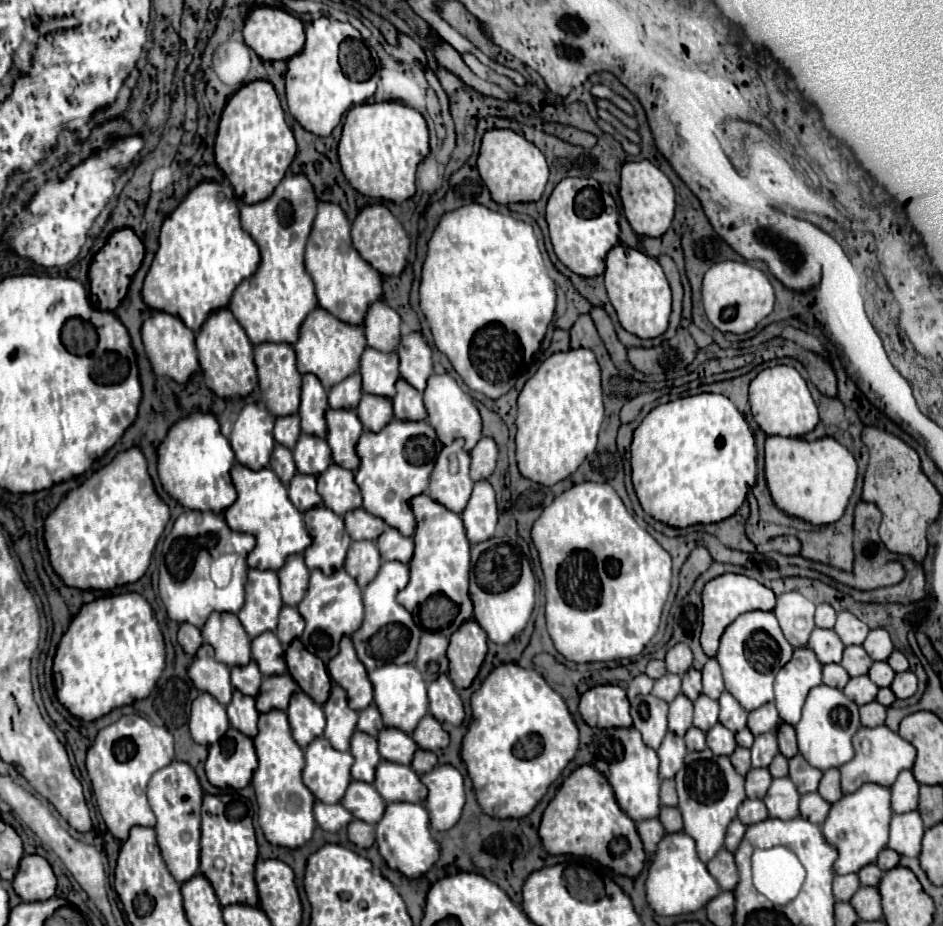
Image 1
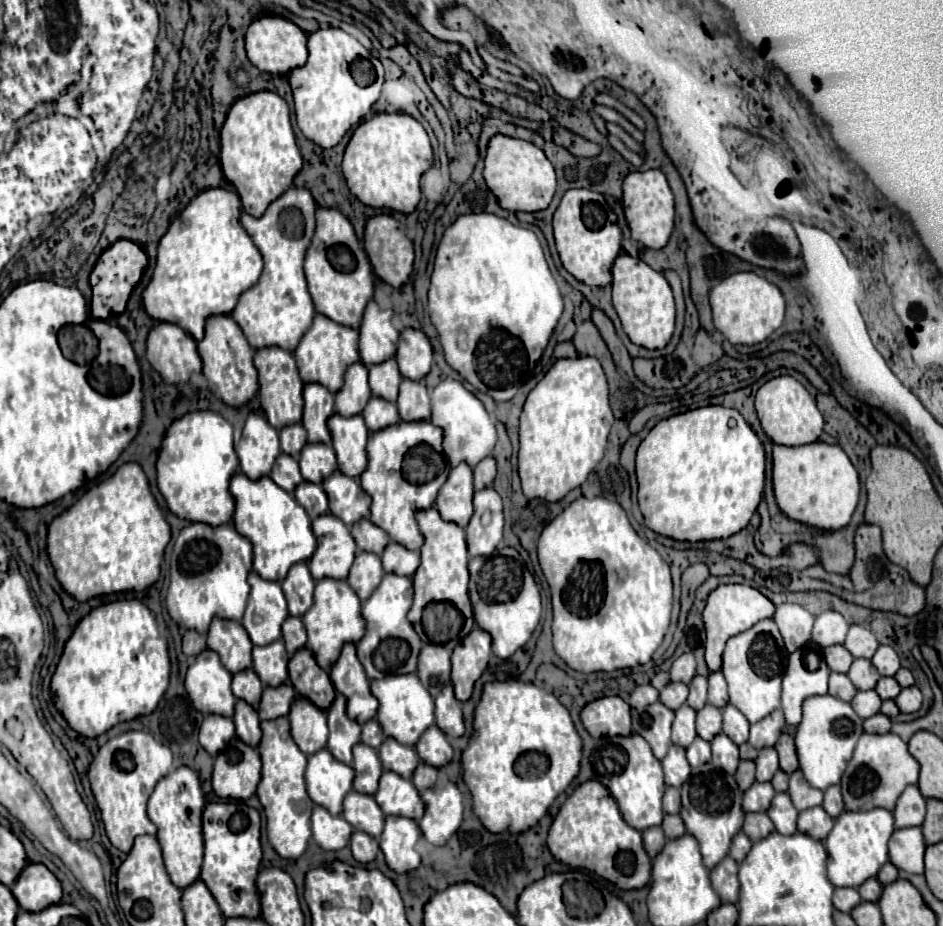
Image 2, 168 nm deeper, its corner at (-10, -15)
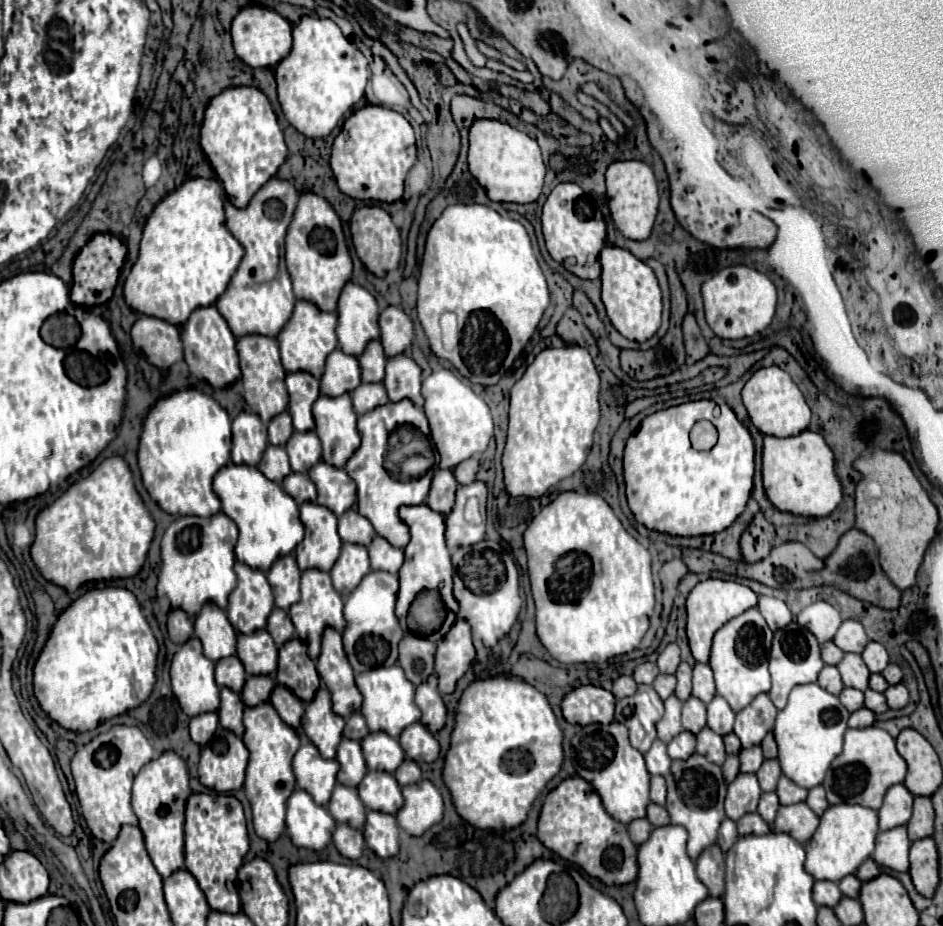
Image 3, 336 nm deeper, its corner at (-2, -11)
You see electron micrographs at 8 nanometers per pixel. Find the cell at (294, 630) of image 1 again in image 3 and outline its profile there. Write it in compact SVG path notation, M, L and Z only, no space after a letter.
M280 608L272 610L272 614L268 618L268 628L266 630L272 634L272 638L274 638L278 648L284 646L294 636L294 624L292 624L288 612L280 610Z

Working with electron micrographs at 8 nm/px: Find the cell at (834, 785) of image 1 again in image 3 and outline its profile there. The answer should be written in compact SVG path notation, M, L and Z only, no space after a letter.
M816 786L816 788L812 788L812 790L808 792L806 804L808 804L808 806L810 806L818 816L822 816L822 814L826 812L826 808L830 806L828 800L826 800L826 792L824 792L822 786Z

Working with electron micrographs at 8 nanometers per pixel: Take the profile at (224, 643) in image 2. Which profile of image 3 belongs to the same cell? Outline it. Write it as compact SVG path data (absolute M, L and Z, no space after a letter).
M212 602L204 604L204 608L198 612L194 620L194 634L202 642L204 656L214 662L236 654L238 634L232 624L228 624L228 616L224 614L224 610L220 610Z

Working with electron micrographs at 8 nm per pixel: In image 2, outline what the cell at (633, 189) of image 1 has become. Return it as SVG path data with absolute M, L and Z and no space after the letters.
M660 170L630 172L624 178L622 190L624 190L624 196L622 196L624 214L626 214L626 222L630 226L632 238L642 242L644 246L656 248L656 250L666 246L670 232L674 228L674 196L668 188L666 176Z

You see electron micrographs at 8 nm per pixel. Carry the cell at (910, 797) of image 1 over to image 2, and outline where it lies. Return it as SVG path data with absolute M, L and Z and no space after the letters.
M908 786L894 808L894 826L896 828L908 828L908 826L920 826L924 822L926 814L926 800L920 794L916 786Z

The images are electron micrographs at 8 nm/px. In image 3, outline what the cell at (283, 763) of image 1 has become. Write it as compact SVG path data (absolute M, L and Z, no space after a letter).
M270 702L244 710L244 744L250 752L246 768L244 792L252 804L252 818L256 834L266 842L276 842L286 832L286 802L296 790L296 776L292 770L292 758L300 748L300 736L286 726Z

